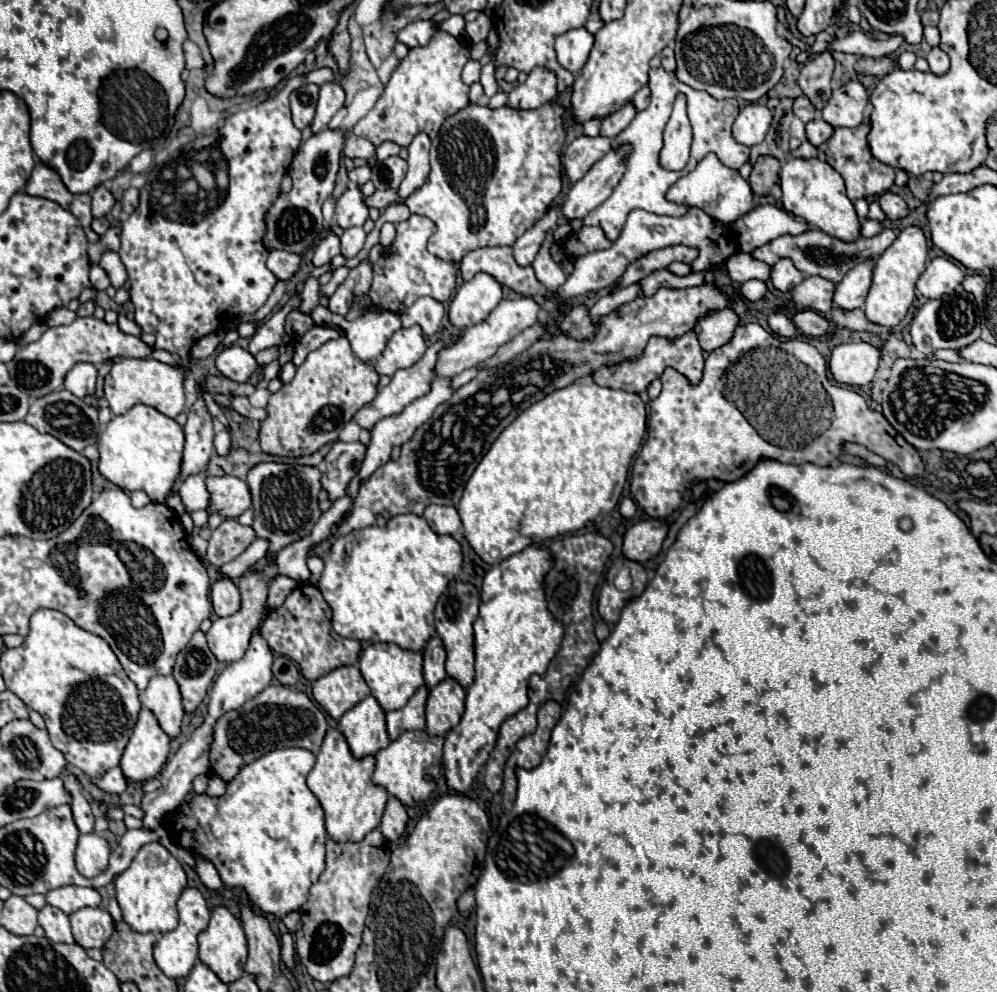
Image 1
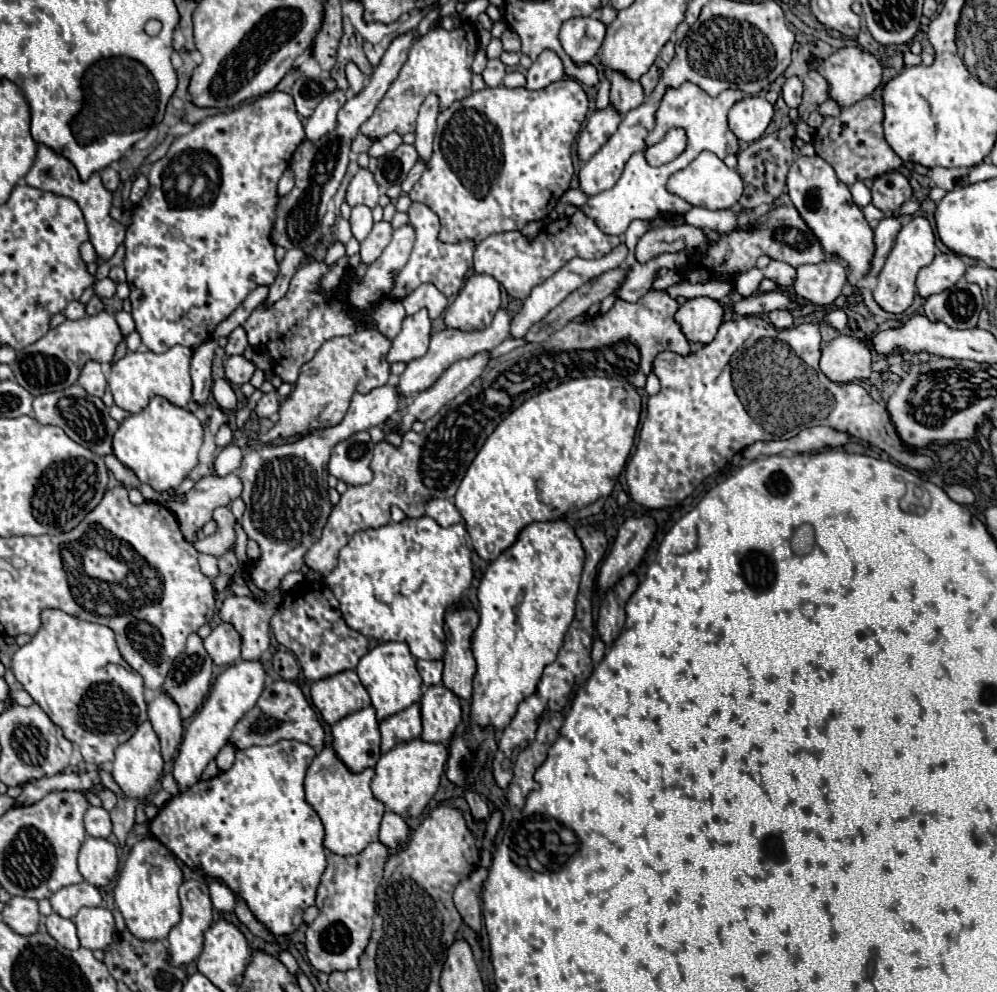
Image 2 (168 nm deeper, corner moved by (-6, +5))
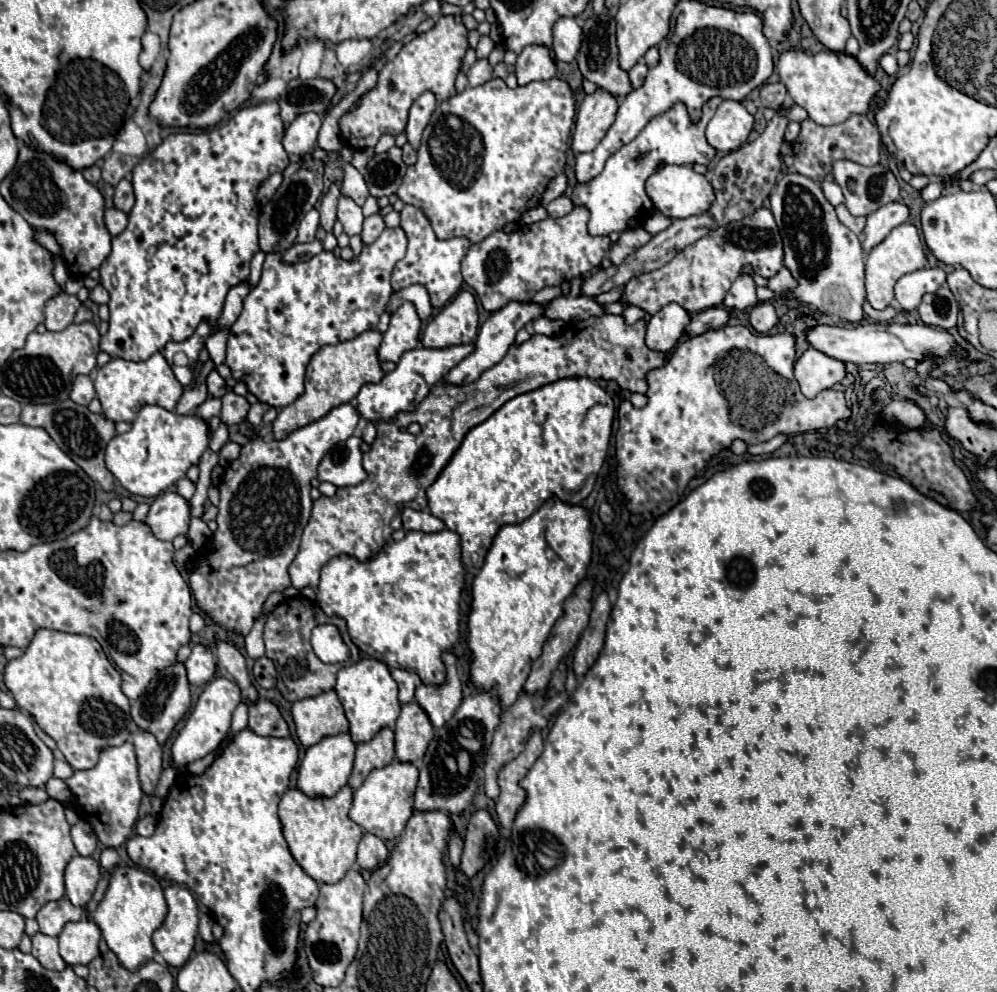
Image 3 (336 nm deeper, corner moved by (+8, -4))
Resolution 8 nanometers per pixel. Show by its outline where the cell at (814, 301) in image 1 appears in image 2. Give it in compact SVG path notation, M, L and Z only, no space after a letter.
M826 261L816 265L802 265L796 269L798 277L794 283L794 291L816 303L816 305L832 305L836 297L842 295L844 285L848 281L846 269L840 261Z

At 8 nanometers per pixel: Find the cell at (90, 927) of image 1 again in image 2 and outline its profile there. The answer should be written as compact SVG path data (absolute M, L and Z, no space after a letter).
M82 907L74 917L82 947L104 949L114 937L114 917L104 907Z

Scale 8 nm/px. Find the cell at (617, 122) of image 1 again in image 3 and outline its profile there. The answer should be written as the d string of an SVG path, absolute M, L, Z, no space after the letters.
M616 6L606 8L602 14L598 16L590 16L584 26L582 26L582 44L580 44L580 52L576 56L578 60L578 68L582 72L582 76L590 82L594 82L598 88L604 88L606 92L612 92L614 96L626 96L632 90L628 72L620 68L618 64L618 46L616 46Z

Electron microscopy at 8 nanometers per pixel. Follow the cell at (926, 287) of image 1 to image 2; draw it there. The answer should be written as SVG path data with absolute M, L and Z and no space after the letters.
M938 253L934 261L920 269L916 287L920 297L930 297L952 287L966 273L966 265L956 253Z

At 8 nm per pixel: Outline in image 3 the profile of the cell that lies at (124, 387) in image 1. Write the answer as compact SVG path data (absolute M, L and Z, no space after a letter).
M156 352L144 362L112 358L106 366L98 368L94 388L98 400L102 402L104 416L108 416L112 422L132 422L144 404L156 404L166 410L174 410L176 402L184 392L184 386L174 378L172 368L168 366L168 362L160 352Z

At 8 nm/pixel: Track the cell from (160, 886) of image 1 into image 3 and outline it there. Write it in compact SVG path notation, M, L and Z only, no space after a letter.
M116 866L110 874L108 890L102 902L98 904L96 912L92 914L92 920L102 930L102 936L108 948L116 954L118 962L126 970L136 972L142 964L152 960L154 956L152 932L160 928L166 912L168 912L166 900L156 876L138 866Z

